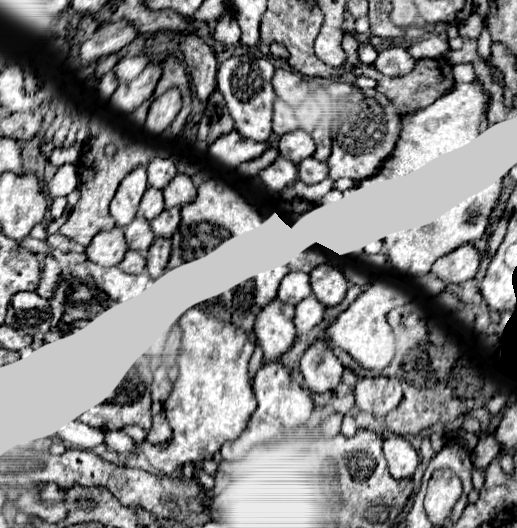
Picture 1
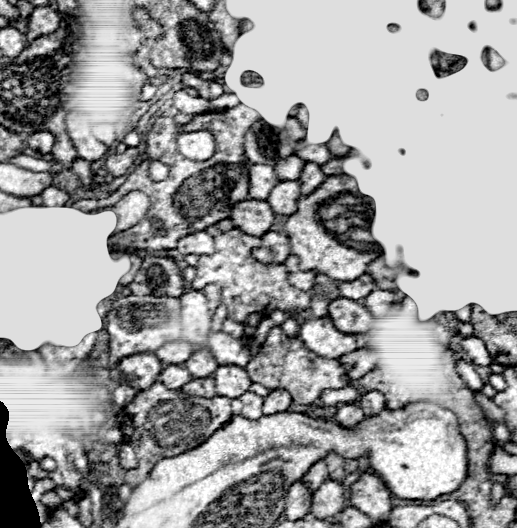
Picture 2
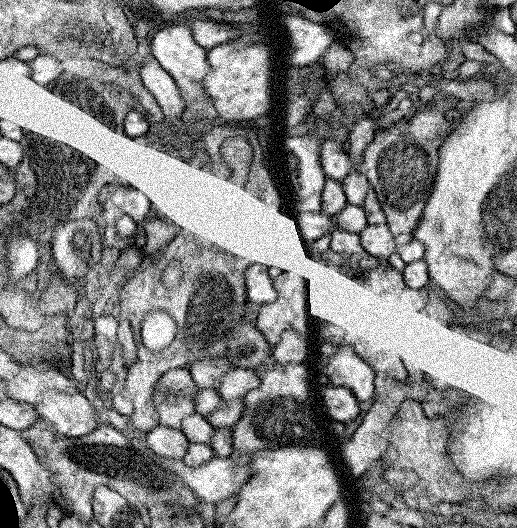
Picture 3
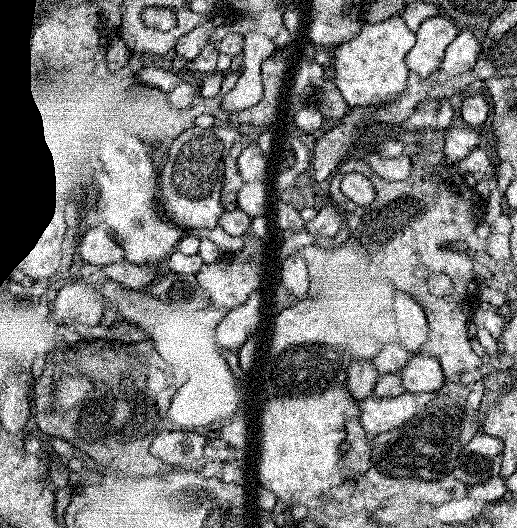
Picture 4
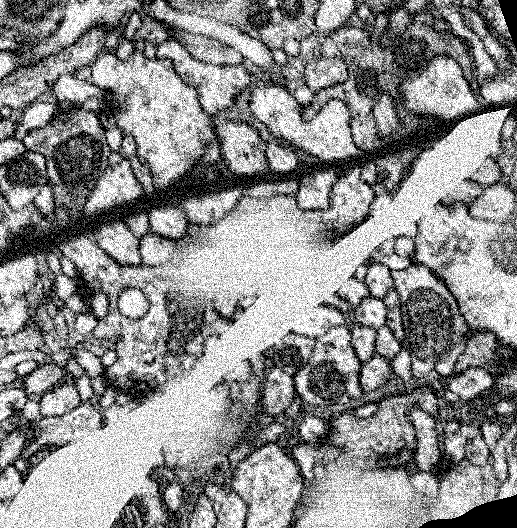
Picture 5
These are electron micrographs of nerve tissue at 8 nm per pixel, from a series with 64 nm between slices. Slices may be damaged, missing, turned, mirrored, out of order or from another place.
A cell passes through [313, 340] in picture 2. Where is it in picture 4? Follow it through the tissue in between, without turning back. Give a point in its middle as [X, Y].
[243, 321]

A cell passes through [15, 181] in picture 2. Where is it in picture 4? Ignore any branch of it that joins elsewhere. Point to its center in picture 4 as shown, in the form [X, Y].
[463, 53]

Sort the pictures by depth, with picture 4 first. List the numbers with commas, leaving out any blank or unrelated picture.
4, 1, 5, 3, 2

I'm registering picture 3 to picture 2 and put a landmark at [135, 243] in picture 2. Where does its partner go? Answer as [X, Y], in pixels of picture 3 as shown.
[265, 180]

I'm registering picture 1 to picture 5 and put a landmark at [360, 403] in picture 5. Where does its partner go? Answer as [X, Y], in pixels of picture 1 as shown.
[274, 56]

